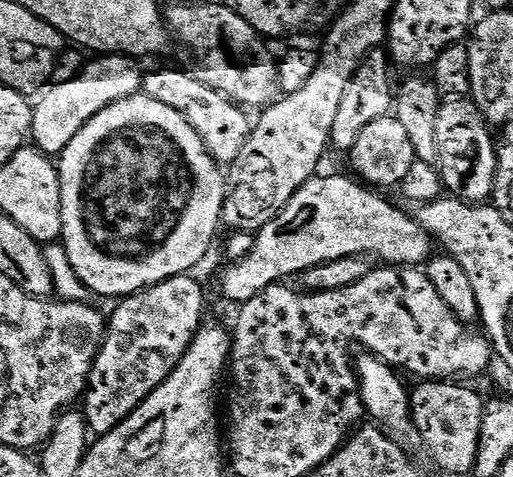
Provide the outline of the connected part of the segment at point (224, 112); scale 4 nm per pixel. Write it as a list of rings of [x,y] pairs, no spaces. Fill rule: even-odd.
[[[153,71],[144,76],[143,94],[155,101],[163,101],[163,105],[171,105],[189,124],[209,150],[212,159],[218,164],[228,165],[239,154],[239,149],[248,141],[251,130],[251,119],[244,115],[238,104],[224,97],[215,88],[210,87],[197,75],[188,71]]]

